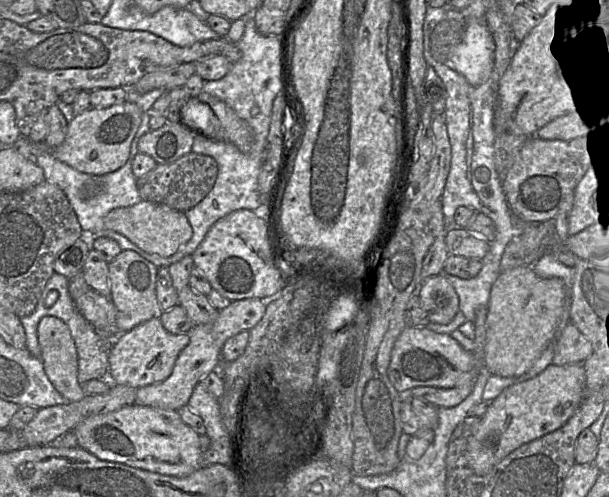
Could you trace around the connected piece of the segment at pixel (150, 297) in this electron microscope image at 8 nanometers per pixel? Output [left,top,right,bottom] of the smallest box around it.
[109,250,163,334]

